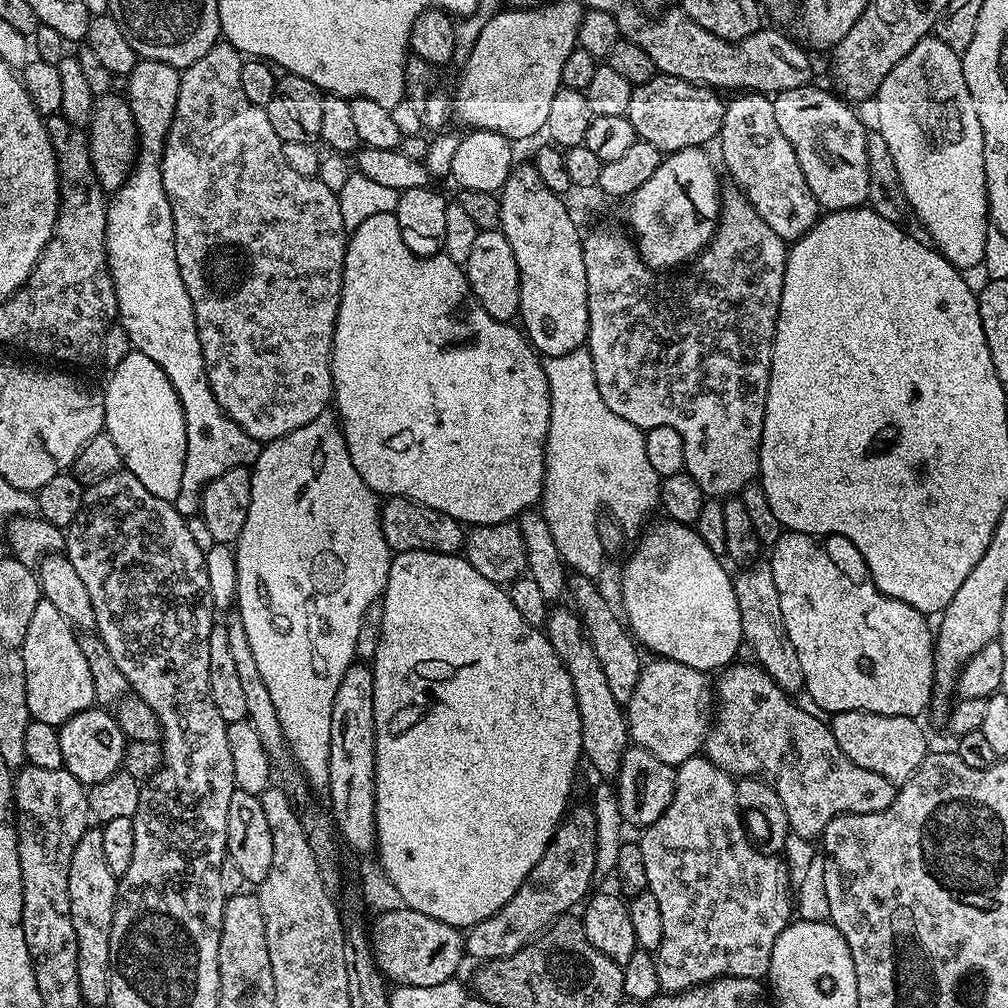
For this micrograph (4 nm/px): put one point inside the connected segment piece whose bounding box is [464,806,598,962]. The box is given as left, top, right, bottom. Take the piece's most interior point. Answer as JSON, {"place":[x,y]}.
{"place":[563,875]}

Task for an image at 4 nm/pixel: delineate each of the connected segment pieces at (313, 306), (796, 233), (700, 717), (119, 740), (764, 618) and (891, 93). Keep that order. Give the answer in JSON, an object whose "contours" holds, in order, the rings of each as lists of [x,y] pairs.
{"contours":[[[[217,42],[213,48],[206,50],[206,54],[202,54],[202,58],[198,58],[198,62],[180,72],[178,102],[174,106],[174,118],[166,134],[162,154],[162,186],[166,190],[166,198],[170,202],[174,218],[174,250],[182,282],[186,282],[186,290],[194,306],[198,342],[202,342],[202,358],[206,362],[206,378],[210,378],[210,390],[214,390],[218,406],[222,406],[224,413],[243,432],[250,438],[267,442],[298,430],[298,426],[306,426],[306,422],[314,422],[314,418],[329,411],[333,403],[332,343],[342,294],[342,270],[350,232],[342,222],[340,197],[337,192],[330,190],[316,176],[298,174],[298,170],[287,164],[284,157],[284,141],[278,138],[278,134],[274,134],[274,126],[270,126],[267,107],[250,102],[250,98],[242,94],[243,65],[242,53],[234,45]]],[[[755,90],[747,94],[736,94],[731,101],[727,101],[720,127],[718,145],[720,144],[720,156],[732,175],[731,183],[744,193],[744,197],[758,210],[758,218],[778,234],[786,242],[794,242],[810,231],[822,215],[819,202],[810,194],[810,186],[806,186],[806,174],[802,174],[802,166],[798,166],[798,154],[794,154],[794,146],[786,142],[786,134],[778,130],[778,121],[774,119],[774,106],[767,95]]],[[[652,658],[640,669],[640,677],[630,694],[630,702],[626,706],[628,734],[631,743],[637,748],[645,748],[654,754],[654,758],[662,758],[662,762],[678,766],[690,757],[697,755],[704,747],[704,739],[708,737],[710,713],[714,708],[714,692],[710,687],[707,675],[690,666],[682,666],[682,662]]],[[[93,706],[74,714],[65,724],[59,725],[58,743],[62,746],[62,762],[64,769],[78,782],[91,786],[98,782],[106,782],[115,772],[121,771],[124,763],[126,737],[118,726],[115,715],[100,706]]],[[[760,558],[741,567],[735,573],[732,585],[738,602],[738,614],[742,618],[742,634],[744,644],[752,647],[755,663],[764,669],[770,678],[774,678],[783,692],[796,694],[803,689],[804,675],[798,662],[798,653],[794,650],[794,642],[790,642],[790,634],[786,634],[786,622],[782,622],[782,606],[778,606],[778,586],[774,586],[774,574],[771,563]]],[[[934,34],[925,36],[923,40],[918,42],[918,46],[914,46],[914,50],[910,50],[910,54],[906,54],[902,58],[902,62],[898,62],[894,66],[894,70],[890,70],[890,74],[886,74],[882,86],[878,86],[876,91],[874,97],[875,104],[875,127],[882,134],[882,138],[886,138],[886,146],[890,146],[890,154],[894,157],[894,166],[898,166],[898,178],[902,182],[902,190],[908,199],[909,209],[914,213],[914,216],[920,219],[921,226],[928,231],[929,237],[927,236],[927,239],[931,241],[936,251],[941,252],[955,268],[969,270],[968,268],[977,267],[979,269],[984,263],[986,236],[990,225],[988,187],[986,186],[986,166],[984,165],[982,122],[978,122],[978,110],[974,110],[974,98],[970,98],[970,86],[966,86],[966,78],[962,70],[961,53],[950,50],[950,46],[946,46],[946,42],[942,42]]]]}

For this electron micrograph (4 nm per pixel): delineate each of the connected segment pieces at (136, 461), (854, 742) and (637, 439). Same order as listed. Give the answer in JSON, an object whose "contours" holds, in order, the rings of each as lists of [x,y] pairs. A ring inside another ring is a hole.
{"contours":[[[[130,351],[122,362],[118,362],[116,368],[111,369],[108,385],[103,385],[104,393],[104,431],[110,438],[114,438],[114,446],[118,446],[118,454],[123,467],[154,498],[162,498],[169,502],[175,502],[182,490],[182,474],[186,466],[186,418],[182,414],[182,402],[178,402],[178,394],[174,386],[170,386],[170,378],[162,374],[162,366],[146,354],[138,351]]],[[[846,710],[831,717],[830,727],[834,742],[838,742],[842,754],[846,754],[854,766],[862,766],[862,770],[874,770],[874,774],[882,774],[882,778],[899,786],[916,773],[930,751],[928,736],[920,723],[919,719],[910,716]]],[[[587,347],[570,350],[570,354],[549,356],[543,366],[550,386],[550,430],[544,447],[542,511],[550,526],[550,534],[554,534],[554,546],[558,546],[565,565],[577,575],[596,578],[606,563],[596,529],[602,510],[618,520],[621,528],[639,529],[649,519],[647,516],[652,507],[657,507],[662,477],[646,458],[646,442],[641,428],[626,422],[626,418],[618,418],[618,414],[602,402],[602,394],[598,394],[598,378],[594,378],[594,358],[590,358]]]]}

